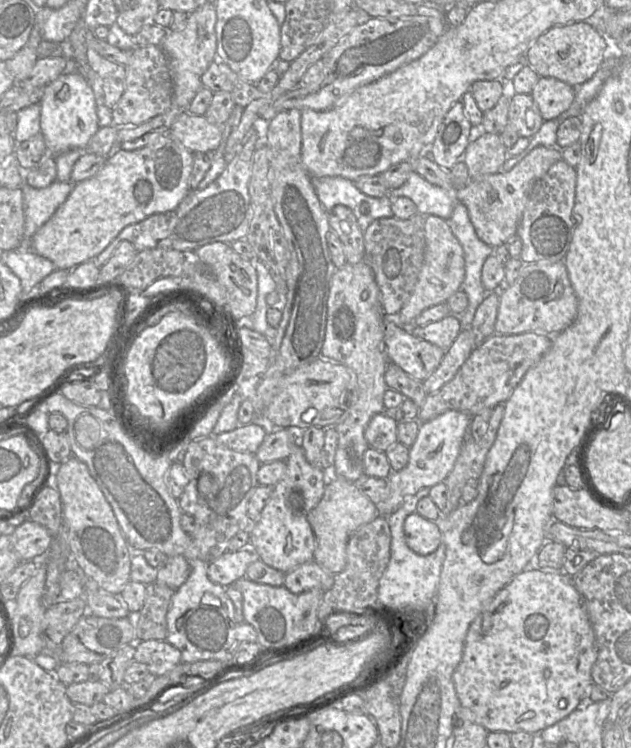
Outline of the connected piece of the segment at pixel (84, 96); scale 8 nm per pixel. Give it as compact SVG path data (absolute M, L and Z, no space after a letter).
M67 70L45 86L40 101L40 127L48 154L58 155L73 148L82 148L99 130L93 90L87 79L75 70Z

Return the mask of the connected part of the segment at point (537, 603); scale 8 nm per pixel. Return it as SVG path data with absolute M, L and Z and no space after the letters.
M543 569L522 571L503 587L471 623L464 642L462 659L455 669L452 679L461 705L473 715L473 722L483 726L488 732L542 732L566 718L584 698L590 698L592 687L591 669L597 659L596 640L585 602L573 584L573 577L563 571L545 571Z

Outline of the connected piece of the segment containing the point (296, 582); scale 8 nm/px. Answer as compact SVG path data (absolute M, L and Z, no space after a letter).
M311 561L286 573L283 586L298 595L312 589L325 592L331 590L333 584L334 575Z

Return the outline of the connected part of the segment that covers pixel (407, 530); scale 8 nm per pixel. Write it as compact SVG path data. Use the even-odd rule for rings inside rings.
M417 512L407 516L403 529L407 546L417 555L430 555L443 543L439 522L430 521Z

